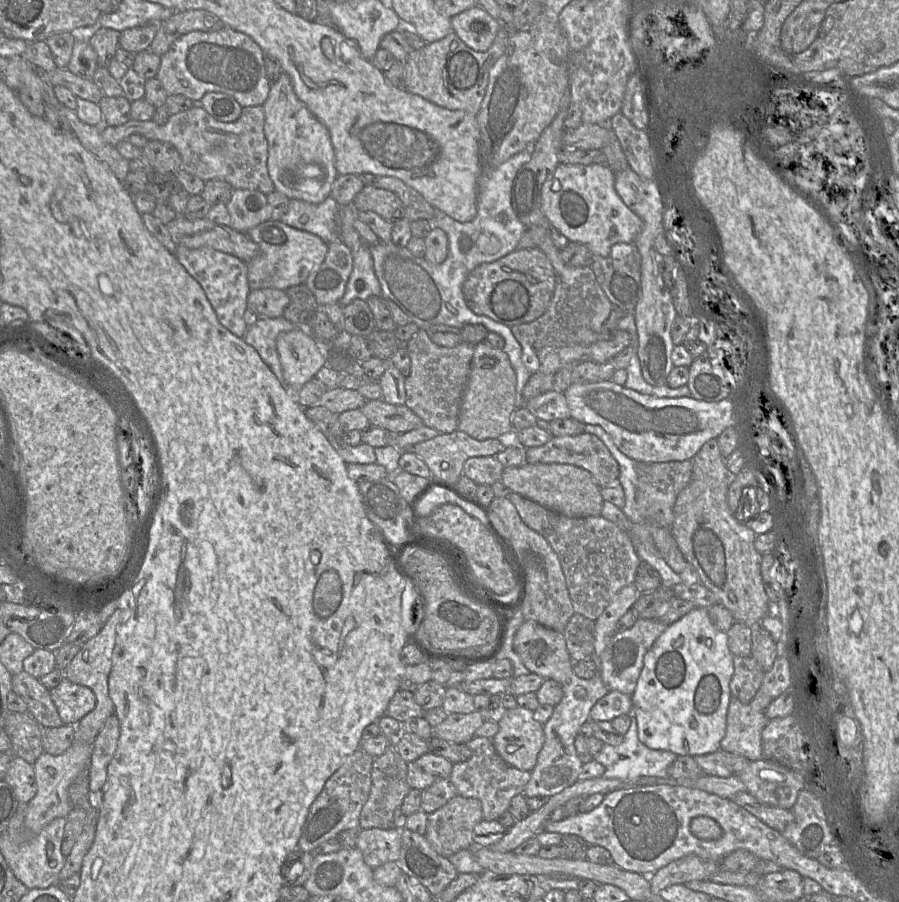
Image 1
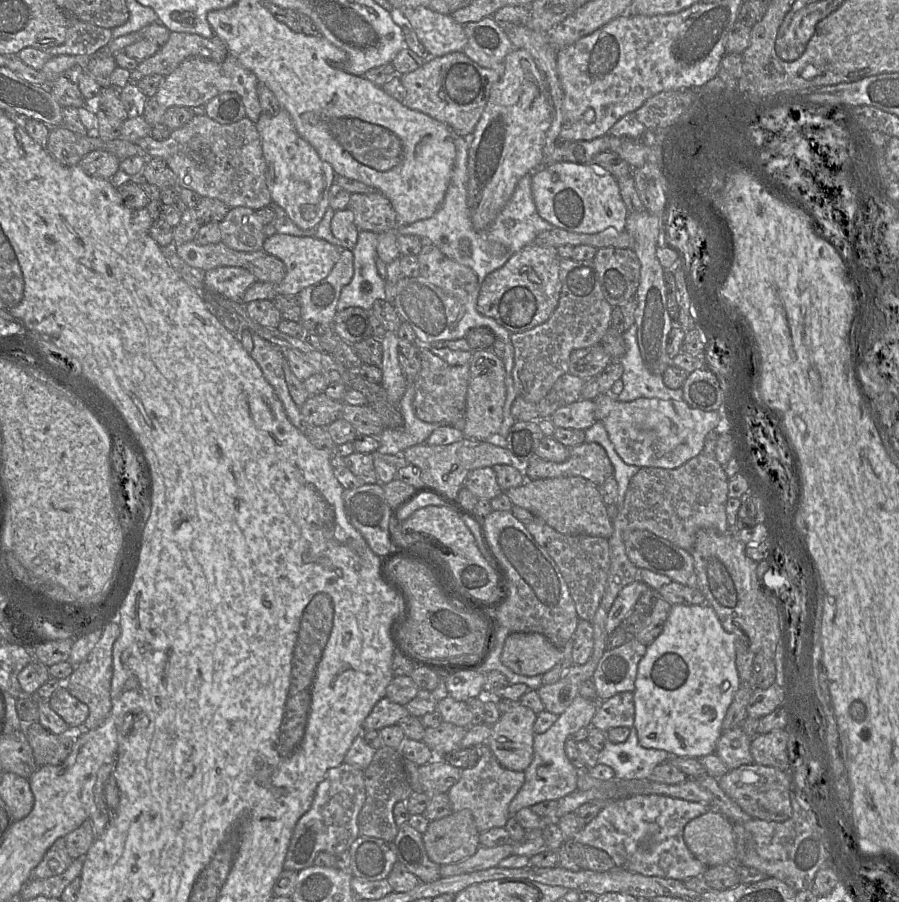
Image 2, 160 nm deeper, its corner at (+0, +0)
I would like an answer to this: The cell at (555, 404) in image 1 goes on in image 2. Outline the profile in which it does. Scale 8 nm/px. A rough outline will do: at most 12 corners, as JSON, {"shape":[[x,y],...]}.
{"shape":[[593,400],[560,406],[556,427],[586,430],[596,422]]}

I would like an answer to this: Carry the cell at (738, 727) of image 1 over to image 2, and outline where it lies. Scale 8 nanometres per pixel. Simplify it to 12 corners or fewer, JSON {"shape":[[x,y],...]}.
{"shape":[[740,727],[724,731],[715,753],[729,770],[754,763],[752,738]]}

